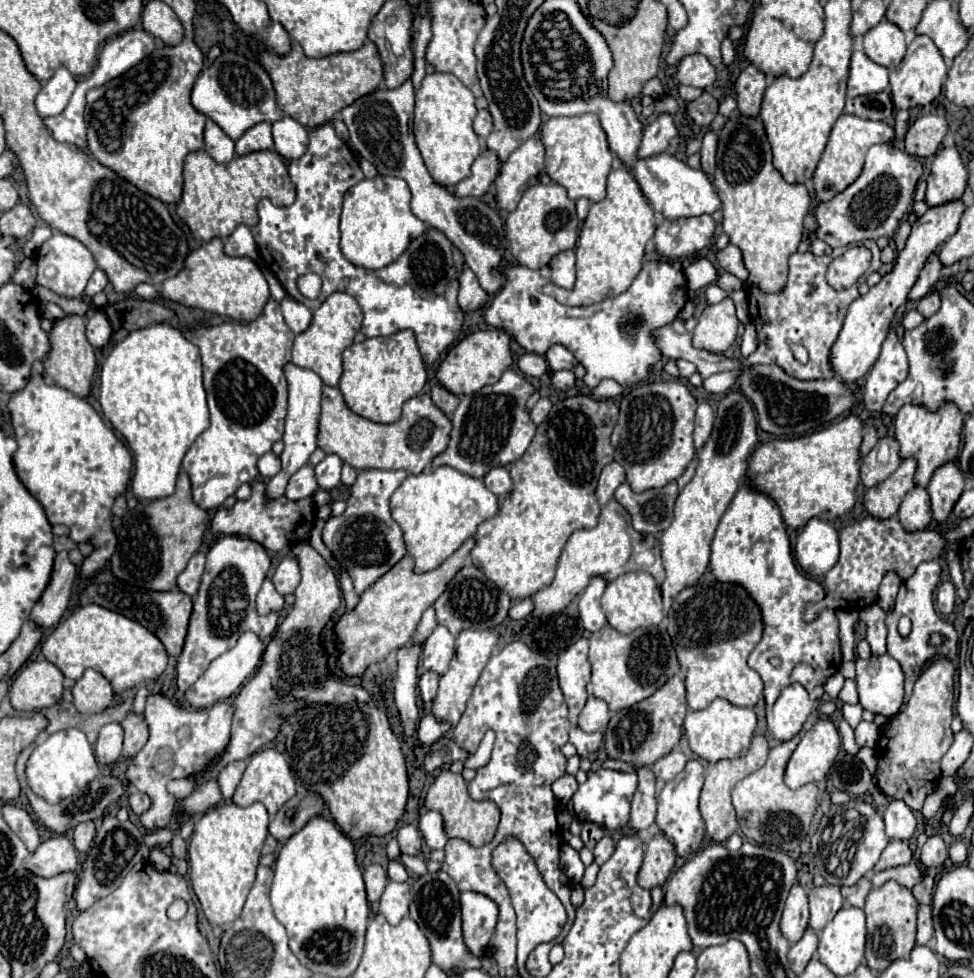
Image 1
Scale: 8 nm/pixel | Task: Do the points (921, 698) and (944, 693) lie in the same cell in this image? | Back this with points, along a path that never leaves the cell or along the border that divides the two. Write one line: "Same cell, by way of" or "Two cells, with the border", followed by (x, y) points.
Same cell, by way of (933, 696)

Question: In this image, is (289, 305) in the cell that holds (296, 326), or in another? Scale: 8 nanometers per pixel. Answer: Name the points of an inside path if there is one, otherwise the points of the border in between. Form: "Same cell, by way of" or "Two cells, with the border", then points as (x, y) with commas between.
Same cell, by way of (289, 314)

